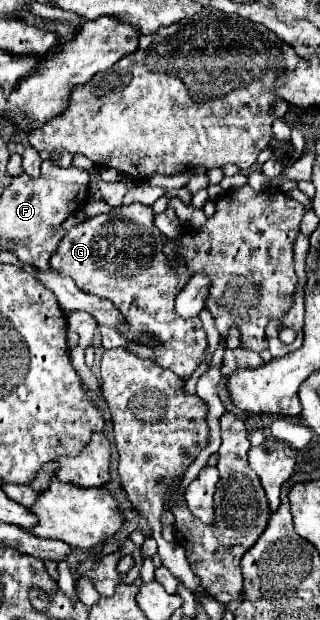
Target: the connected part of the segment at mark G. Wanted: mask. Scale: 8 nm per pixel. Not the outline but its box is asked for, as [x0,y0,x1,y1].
[50,203,208,379]

